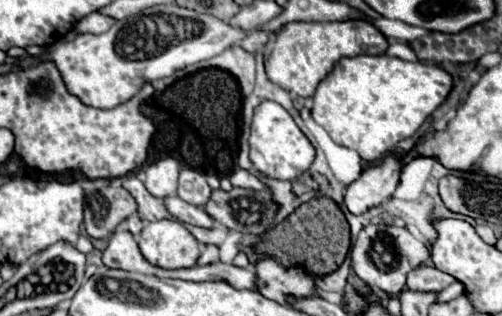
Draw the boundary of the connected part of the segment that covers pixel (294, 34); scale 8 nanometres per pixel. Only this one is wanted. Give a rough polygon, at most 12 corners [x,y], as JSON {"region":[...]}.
{"region":[[366,20],[290,22],[264,46],[268,78],[308,98],[348,56],[384,54]]}

